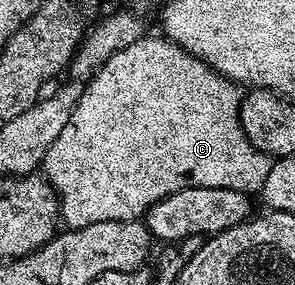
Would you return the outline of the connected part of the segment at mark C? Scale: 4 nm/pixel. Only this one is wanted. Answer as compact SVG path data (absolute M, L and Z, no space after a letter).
M144 35L137 43L117 51L108 61L104 61L91 80L83 87L83 93L75 104L75 110L69 115L69 123L61 130L61 135L53 139L53 147L45 155L41 166L42 176L46 177L55 188L55 196L59 199L59 216L62 224L68 229L80 229L89 227L89 223L105 223L106 221L134 221L146 214L147 208L169 195L173 191L181 191L185 187L229 187L242 193L250 190L250 185L259 187L263 180L269 175L272 158L263 153L245 135L239 118L239 103L241 100L241 89L236 82L230 81L228 77L222 77L216 69L212 69L207 62L194 57L189 51L182 49L176 41L166 36L150 37Z

